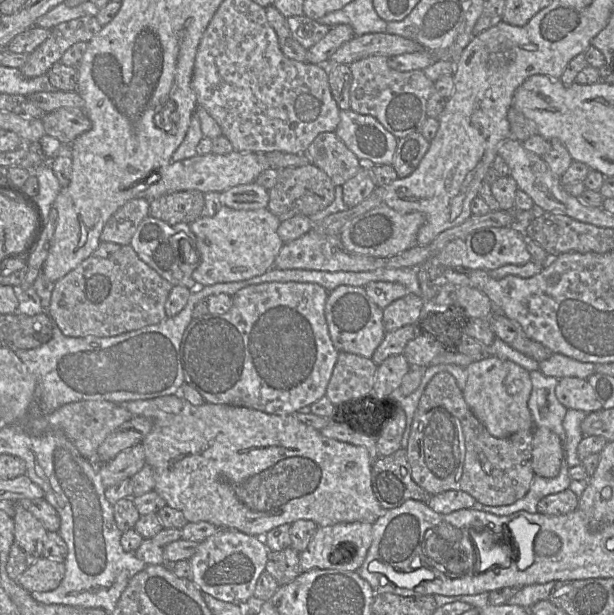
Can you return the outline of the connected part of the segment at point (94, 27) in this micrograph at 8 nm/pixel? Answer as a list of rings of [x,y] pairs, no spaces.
[[[83,16],[58,24],[50,29],[47,39],[29,54],[26,63],[19,68],[22,75],[34,78],[46,74],[69,47],[77,42],[88,43],[101,28],[95,16]]]

